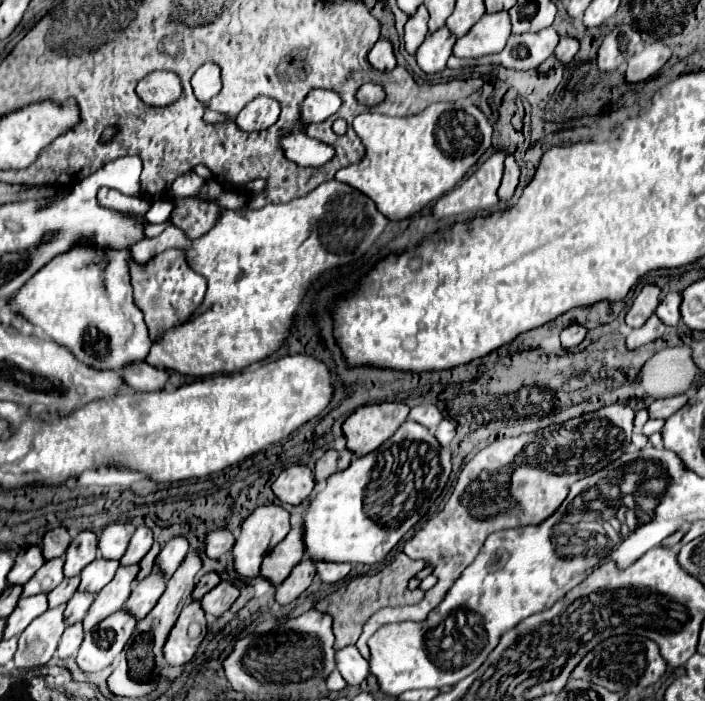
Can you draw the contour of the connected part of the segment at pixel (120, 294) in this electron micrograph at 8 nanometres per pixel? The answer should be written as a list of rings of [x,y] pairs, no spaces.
[[[78,244],[78,248],[66,252],[66,256],[56,256],[54,260],[50,260],[50,264],[46,264],[46,268],[42,268],[36,276],[32,276],[18,290],[18,294],[10,298],[10,310],[14,314],[22,314],[30,324],[50,334],[58,344],[70,348],[70,352],[86,366],[92,366],[96,370],[122,370],[126,366],[122,374],[128,386],[138,388],[142,392],[156,392],[156,390],[164,390],[168,382],[168,372],[166,368],[156,368],[146,362],[138,362],[138,360],[146,360],[152,348],[152,340],[144,316],[132,298],[130,274],[126,272],[128,256],[130,250],[124,252],[94,250],[88,244]]]

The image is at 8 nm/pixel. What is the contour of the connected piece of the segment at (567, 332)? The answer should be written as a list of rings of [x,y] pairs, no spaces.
[[[570,324],[570,326],[564,328],[562,334],[560,334],[562,346],[564,346],[566,350],[574,350],[574,348],[584,340],[586,332],[588,332],[586,326],[582,326],[582,324]]]

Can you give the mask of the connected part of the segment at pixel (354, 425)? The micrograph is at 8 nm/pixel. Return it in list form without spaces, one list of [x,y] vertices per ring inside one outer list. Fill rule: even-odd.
[[[382,402],[362,406],[352,412],[344,422],[344,436],[348,450],[356,456],[364,456],[386,442],[406,420],[410,408],[406,404]]]

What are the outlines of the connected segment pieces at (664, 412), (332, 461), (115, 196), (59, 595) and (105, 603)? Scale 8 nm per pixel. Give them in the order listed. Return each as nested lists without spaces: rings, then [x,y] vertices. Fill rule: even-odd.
[[[686,394],[682,396],[674,396],[674,398],[666,398],[666,400],[656,400],[648,406],[648,414],[650,418],[670,418],[676,410],[680,410],[686,404]]]
[[[328,450],[328,452],[316,462],[314,478],[320,482],[320,480],[326,480],[328,476],[332,476],[334,472],[338,472],[336,462],[338,462],[338,452],[336,452],[336,450]]]
[[[100,188],[98,192],[98,202],[102,206],[108,206],[108,208],[114,208],[118,212],[146,212],[150,208],[150,202],[144,200],[144,198],[134,198],[134,196],[124,196],[122,192],[118,190],[112,190],[112,188]]]
[[[78,576],[76,578],[64,578],[62,580],[62,584],[60,586],[56,586],[50,594],[48,594],[48,608],[56,608],[56,606],[60,606],[60,604],[66,604],[70,598],[72,598],[72,594],[76,592],[76,588],[78,588]]]
[[[126,566],[126,568],[118,568],[116,576],[94,596],[94,604],[90,606],[86,618],[84,618],[84,626],[96,626],[98,622],[102,622],[106,616],[118,612],[118,608],[122,608],[122,604],[126,602],[126,598],[130,596],[130,584],[138,574],[138,566]]]

